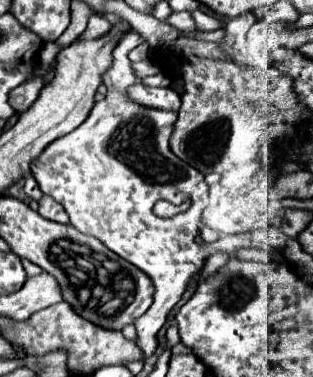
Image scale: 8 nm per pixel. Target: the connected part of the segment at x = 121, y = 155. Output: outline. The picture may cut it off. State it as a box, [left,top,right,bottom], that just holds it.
[30,31,288,361]

